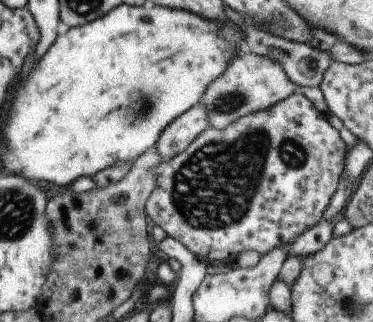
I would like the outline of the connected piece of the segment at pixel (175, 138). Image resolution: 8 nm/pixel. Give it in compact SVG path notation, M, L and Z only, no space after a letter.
M199 102L171 121L161 131L153 148L157 149L162 160L170 160L173 155L185 149L208 125L207 111Z

